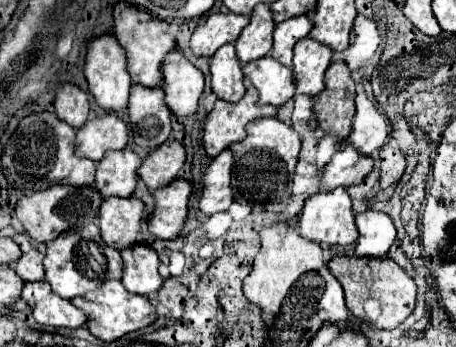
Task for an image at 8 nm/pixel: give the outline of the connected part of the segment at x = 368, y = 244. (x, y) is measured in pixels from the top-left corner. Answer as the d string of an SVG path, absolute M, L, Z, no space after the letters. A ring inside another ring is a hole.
M366 210L364 214L358 214L356 228L360 236L354 248L354 256L360 256L360 258L362 256L384 258L396 240L396 228L390 216L384 212Z

